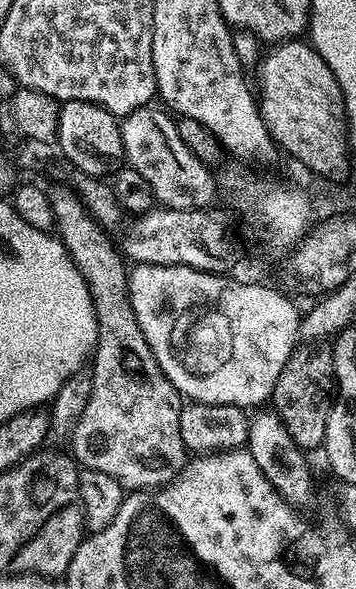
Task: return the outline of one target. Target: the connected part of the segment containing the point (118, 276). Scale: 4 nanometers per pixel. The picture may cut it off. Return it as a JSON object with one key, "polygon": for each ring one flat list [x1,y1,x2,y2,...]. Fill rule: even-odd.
{"polygon":[[64,191,52,193,53,209,57,219,55,232,69,255,76,261,77,268,85,275,85,281,93,293,93,306,97,309,99,329,95,355,91,360,93,389,78,424,72,430,71,455,78,465,88,470,111,474,111,478,115,478,126,490,156,490,177,480,187,463,183,438,179,434,183,397,177,391,177,387,163,374,159,362,155,362,155,354,151,354,147,338,143,338,139,330,135,310,129,301,127,264,119,255,114,243,112,246,109,242,110,233,94,222,75,192]]}

